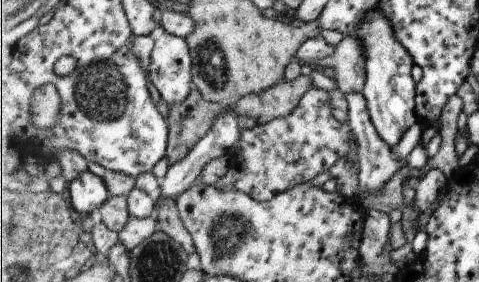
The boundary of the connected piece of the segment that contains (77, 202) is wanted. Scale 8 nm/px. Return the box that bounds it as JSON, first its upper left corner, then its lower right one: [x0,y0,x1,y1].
[66,171,111,215]

